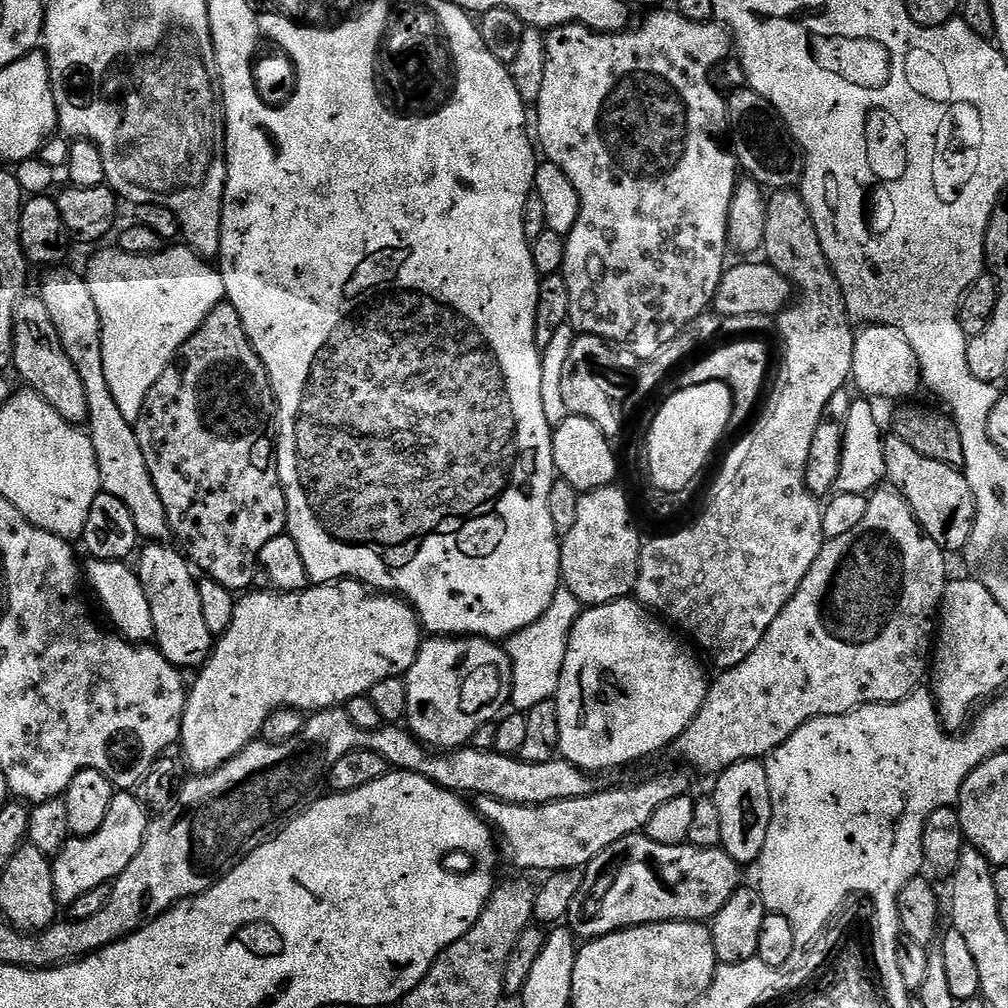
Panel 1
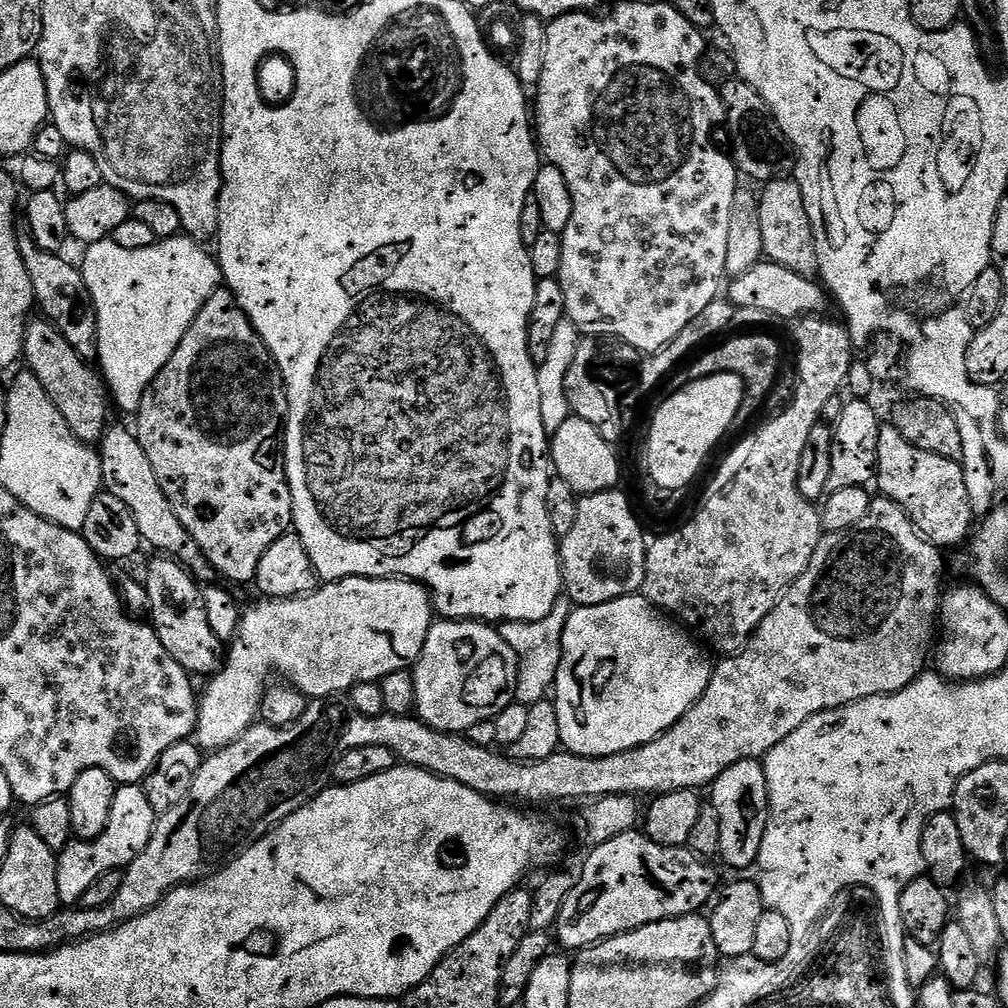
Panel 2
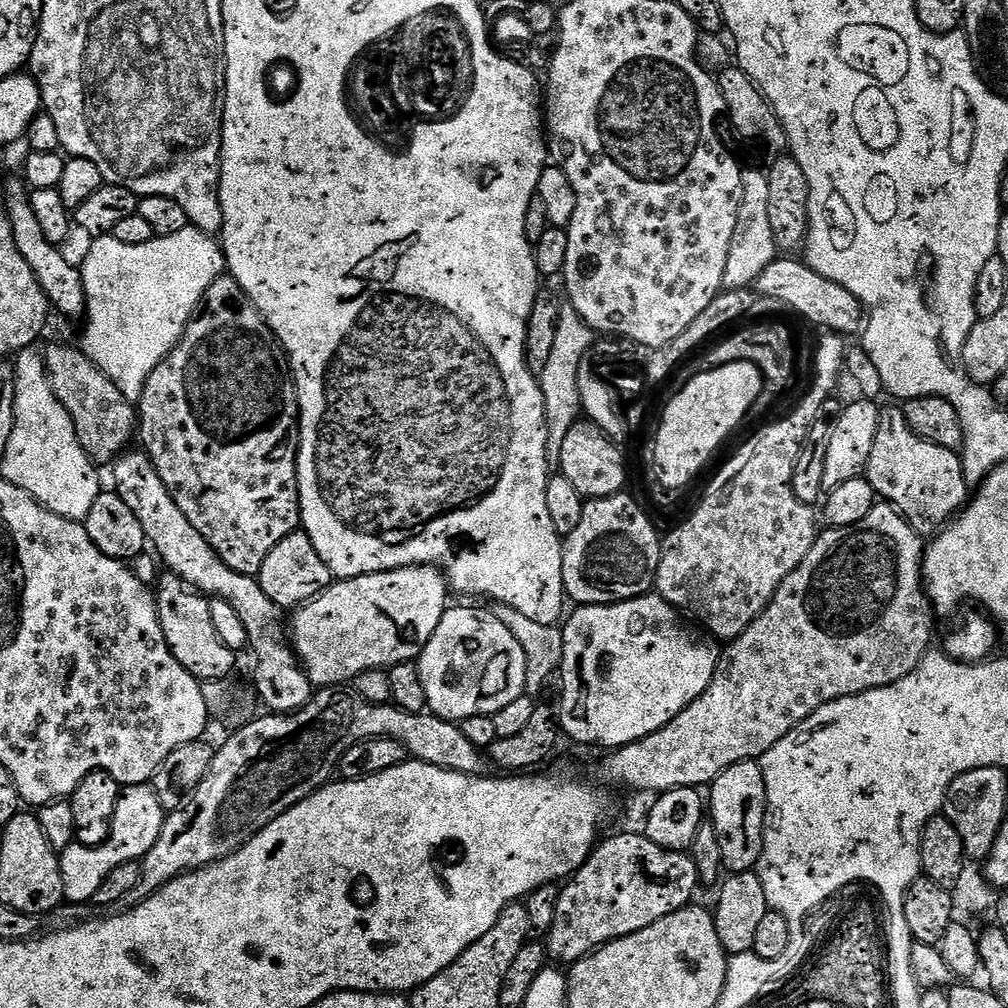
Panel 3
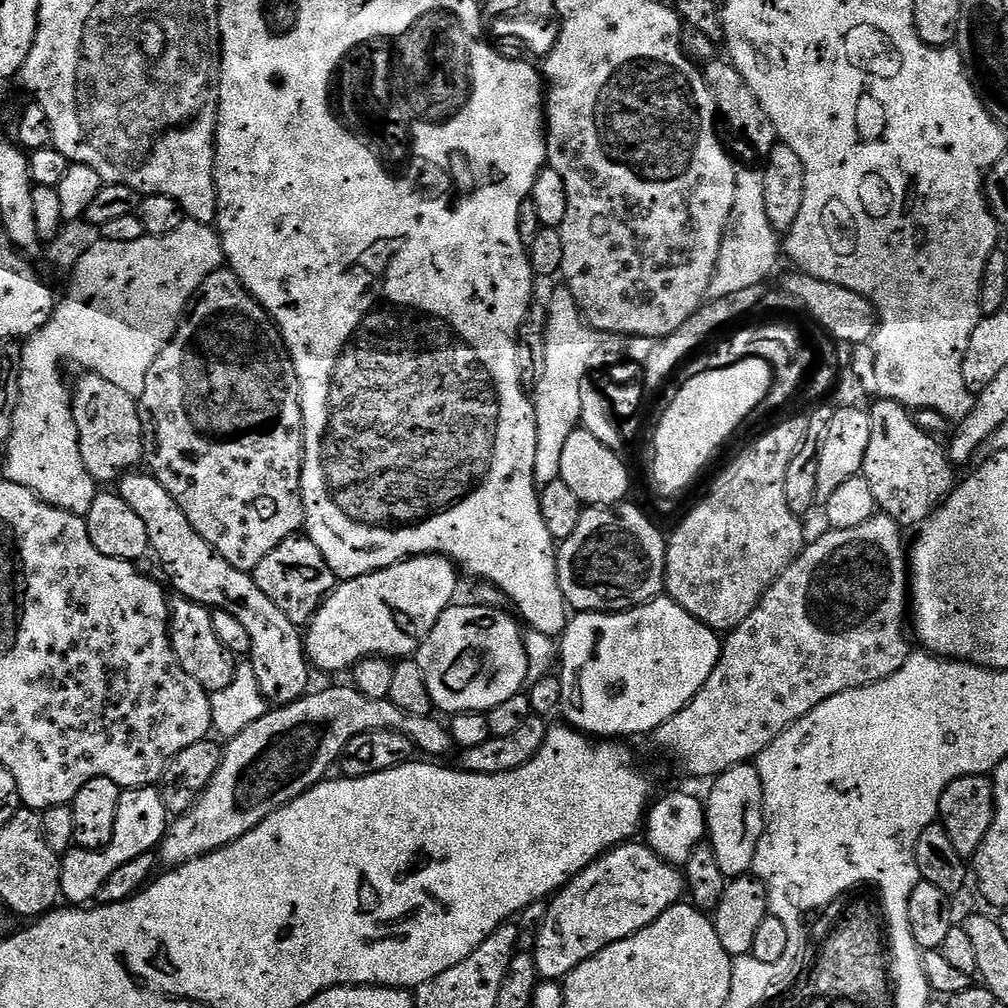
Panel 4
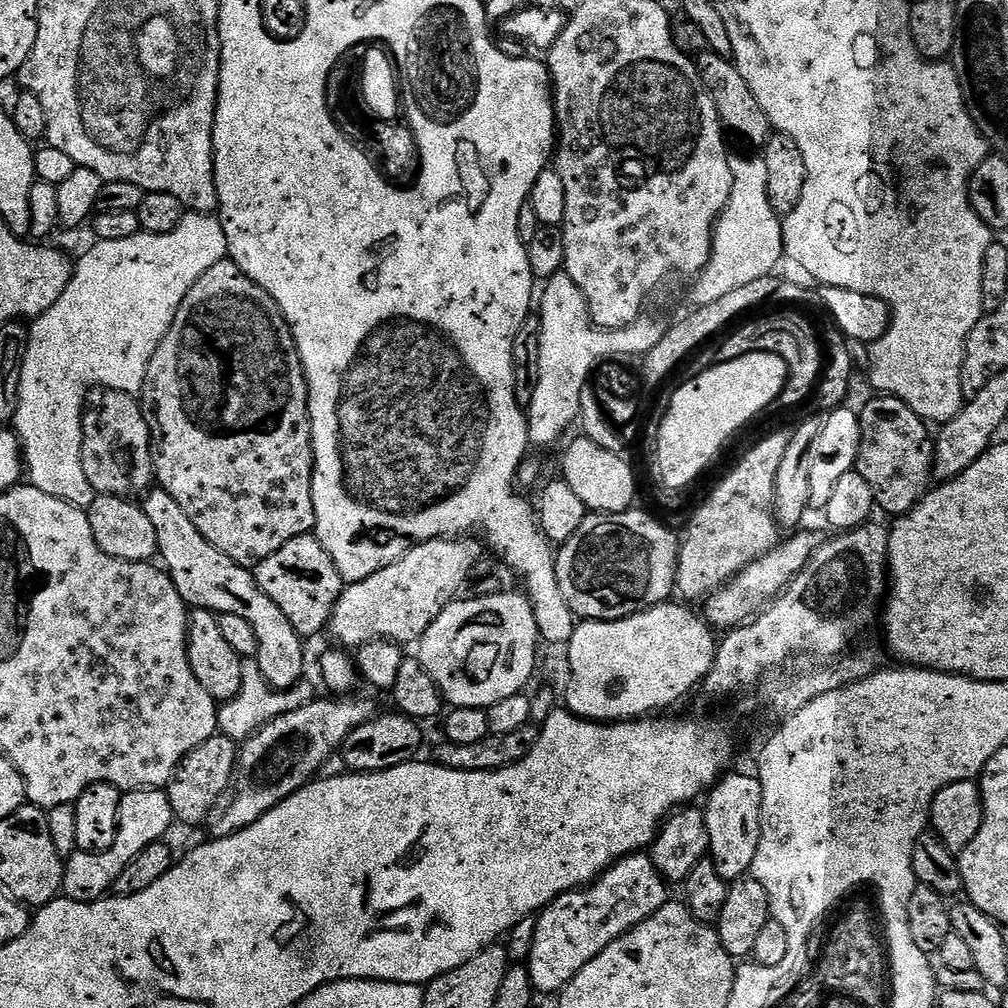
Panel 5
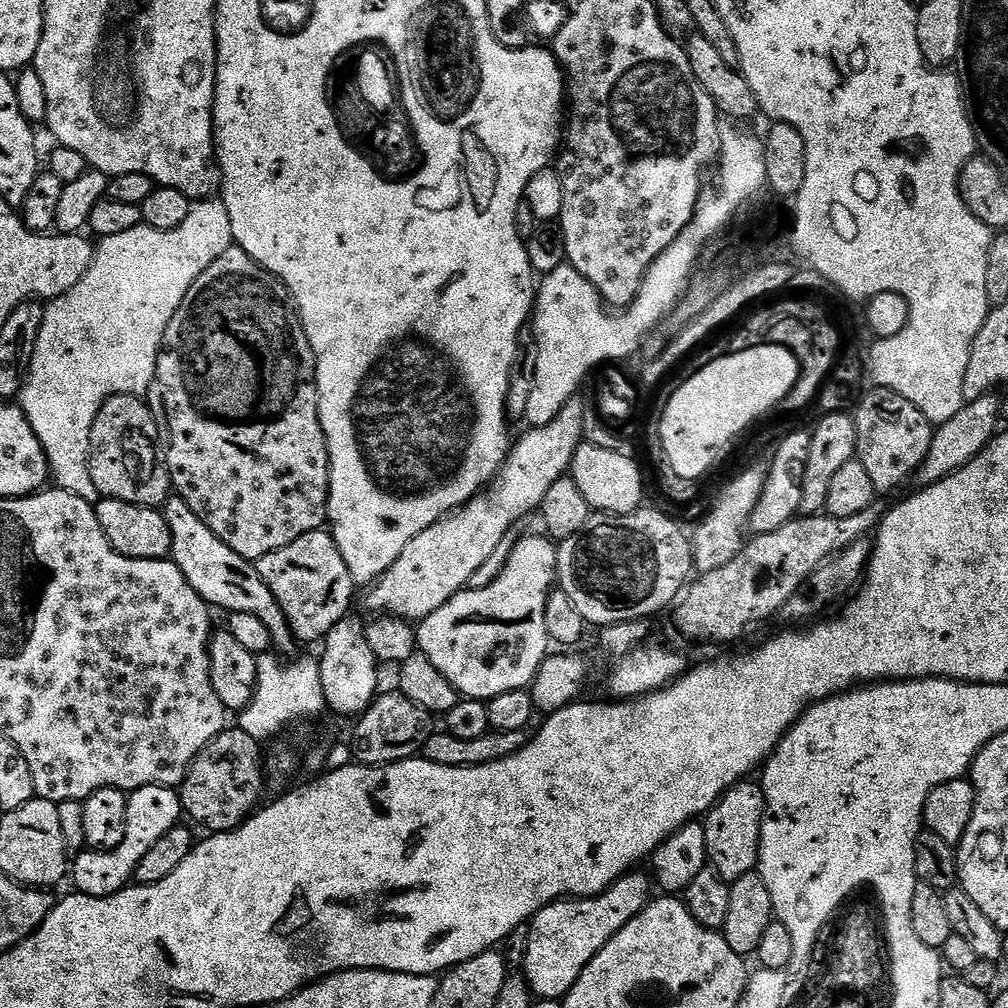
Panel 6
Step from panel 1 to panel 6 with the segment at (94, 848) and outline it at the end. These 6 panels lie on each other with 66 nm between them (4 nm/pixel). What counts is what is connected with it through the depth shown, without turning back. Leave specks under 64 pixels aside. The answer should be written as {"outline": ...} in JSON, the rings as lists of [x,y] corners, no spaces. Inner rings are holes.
{"outline":[[[142,786],[128,796],[126,806],[126,834],[118,846],[109,852],[84,850],[71,861],[70,884],[81,896],[112,896],[129,887],[136,875],[136,868],[146,858],[146,854],[170,829],[177,827],[182,820],[180,794],[176,788],[162,786]]]}

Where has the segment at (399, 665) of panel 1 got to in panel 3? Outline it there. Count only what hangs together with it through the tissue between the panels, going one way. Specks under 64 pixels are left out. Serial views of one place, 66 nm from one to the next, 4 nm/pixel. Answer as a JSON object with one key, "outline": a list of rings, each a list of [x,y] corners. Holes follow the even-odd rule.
{"outline":[[[427,566],[371,572],[355,576],[352,580],[333,582],[320,595],[291,613],[290,644],[313,686],[320,690],[332,690],[347,685],[370,668],[387,670],[395,664],[413,663],[448,611],[448,596],[450,589],[443,572]]]}

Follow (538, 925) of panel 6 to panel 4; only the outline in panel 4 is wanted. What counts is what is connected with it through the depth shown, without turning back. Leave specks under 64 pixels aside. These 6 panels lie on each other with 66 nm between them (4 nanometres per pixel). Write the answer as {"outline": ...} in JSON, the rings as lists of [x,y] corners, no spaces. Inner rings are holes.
{"outline":[[[636,843],[618,844],[611,848],[551,897],[546,922],[542,922],[542,934],[538,934],[534,953],[541,981],[563,981],[579,964],[606,950],[606,946],[622,938],[630,938],[630,934],[650,926],[650,922],[657,920],[666,910],[681,903],[686,892],[683,871],[677,865],[658,858],[658,854],[654,854],[647,843]]]}

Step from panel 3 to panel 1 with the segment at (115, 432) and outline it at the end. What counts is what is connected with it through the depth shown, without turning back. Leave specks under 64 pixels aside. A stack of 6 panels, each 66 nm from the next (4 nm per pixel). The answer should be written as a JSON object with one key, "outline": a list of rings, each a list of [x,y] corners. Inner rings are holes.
{"outline":[[[28,294],[20,301],[16,308],[16,321],[14,322],[14,334],[12,335],[12,364],[14,372],[25,380],[25,385],[30,386],[31,391],[37,392],[62,418],[66,418],[69,424],[83,425],[88,419],[88,399],[86,398],[86,386],[82,377],[74,368],[74,362],[70,362],[70,354],[66,354],[66,346],[62,346],[62,338],[58,338],[58,330],[54,330],[54,322],[50,314],[46,314],[46,302],[42,302],[39,295]]]}

